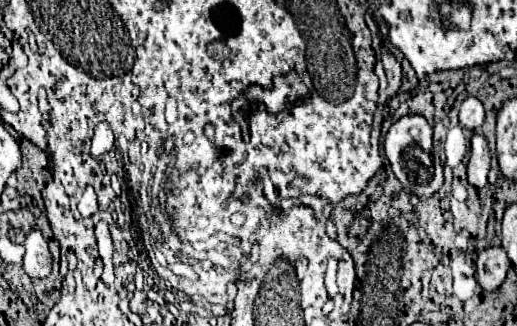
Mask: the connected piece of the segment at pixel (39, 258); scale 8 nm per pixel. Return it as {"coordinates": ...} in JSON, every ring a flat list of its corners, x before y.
{"coordinates":[[36,230,36,246,28,246,28,266,24,266,26,274,32,278,44,278,52,270,52,256,48,250,48,242,42,232]]}

